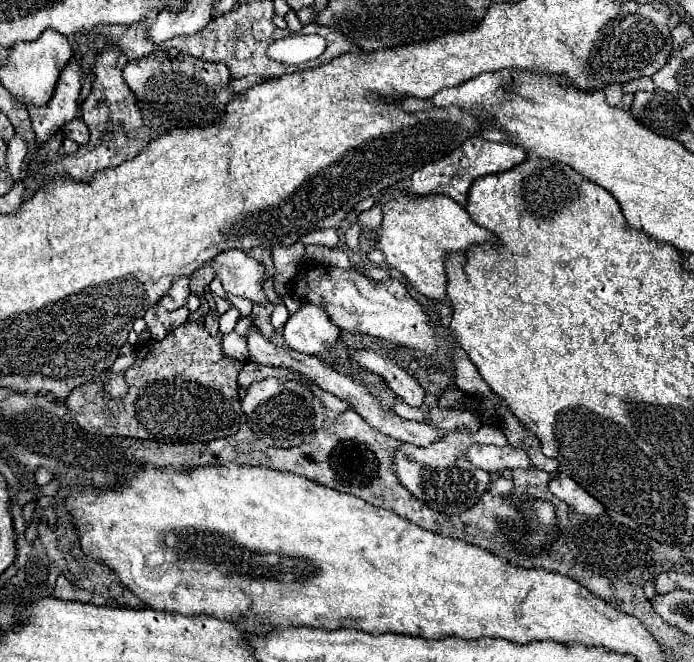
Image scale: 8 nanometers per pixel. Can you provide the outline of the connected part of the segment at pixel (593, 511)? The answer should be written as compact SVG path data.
M555 476L549 484L551 494L555 494L559 500L563 500L565 504L569 504L571 508L575 508L579 514L585 516L599 516L603 514L603 506L591 496L587 494L573 478L569 476Z

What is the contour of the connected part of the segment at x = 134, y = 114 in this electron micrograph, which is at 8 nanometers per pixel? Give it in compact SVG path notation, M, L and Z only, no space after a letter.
M105 48L99 52L97 62L95 62L95 82L93 82L93 90L89 94L89 98L83 102L81 106L81 116L87 124L87 128L91 130L91 138L87 144L79 146L79 150L73 156L65 156L59 164L47 166L47 168L31 168L29 176L33 176L33 170L37 172L65 172L69 176L73 176L75 180L87 182L91 180L91 176L95 174L95 170L105 170L105 168L115 168L119 164L123 164L125 160L131 160L139 154L139 150L143 146L149 144L151 140L151 128L147 128L143 124L141 118L141 108L137 104L135 94L131 92L131 88L125 84L121 70L125 66L127 58L123 56L123 52L119 52L117 48Z

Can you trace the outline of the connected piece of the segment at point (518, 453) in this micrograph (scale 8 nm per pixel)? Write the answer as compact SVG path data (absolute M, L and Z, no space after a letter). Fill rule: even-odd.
M473 444L471 448L467 448L465 458L485 472L501 472L505 468L511 470L529 468L529 458L527 454L523 454L523 448L515 448L511 444L507 446Z

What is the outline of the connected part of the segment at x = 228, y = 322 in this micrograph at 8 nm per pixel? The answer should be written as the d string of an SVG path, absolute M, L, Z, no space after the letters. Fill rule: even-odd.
M233 306L229 312L225 312L223 316L219 316L219 330L223 334L229 334L229 332L233 332L235 322L237 322L237 308Z

